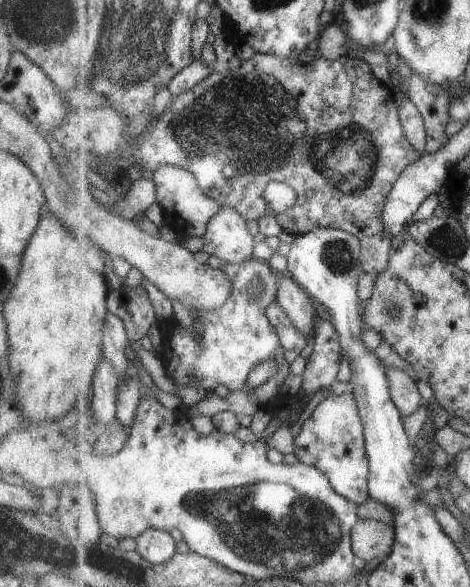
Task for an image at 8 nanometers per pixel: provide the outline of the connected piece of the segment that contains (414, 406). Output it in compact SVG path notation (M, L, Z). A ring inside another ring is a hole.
M386 366L386 370L391 382L393 402L396 402L403 418L405 415L413 414L425 404L417 383L407 372L393 366Z

